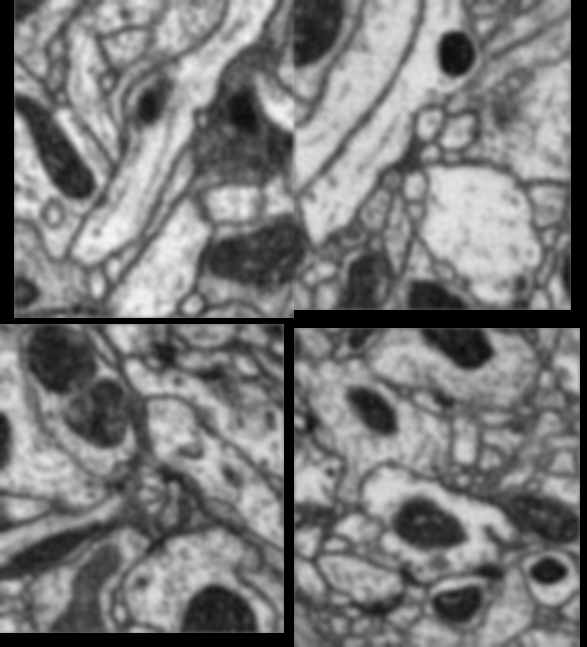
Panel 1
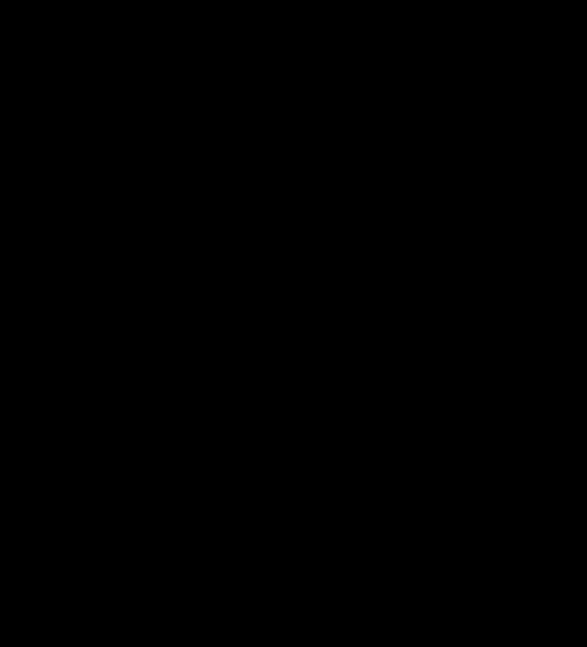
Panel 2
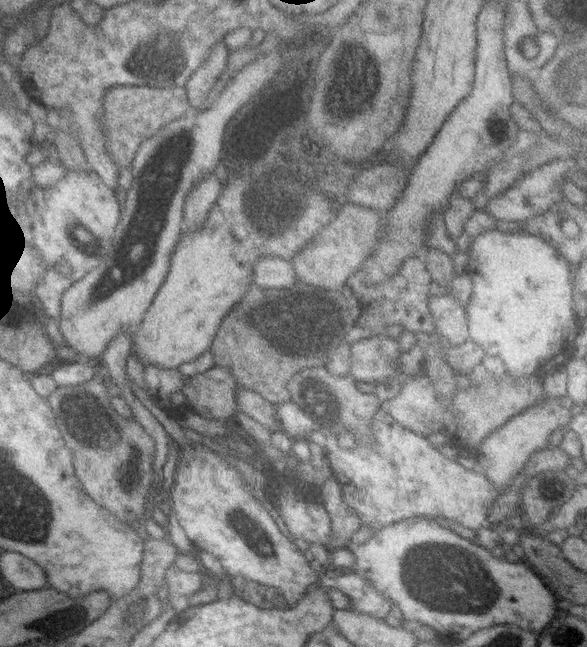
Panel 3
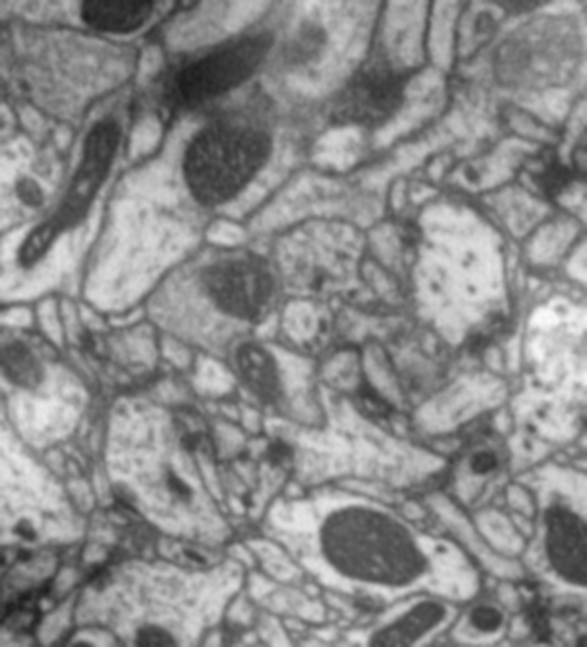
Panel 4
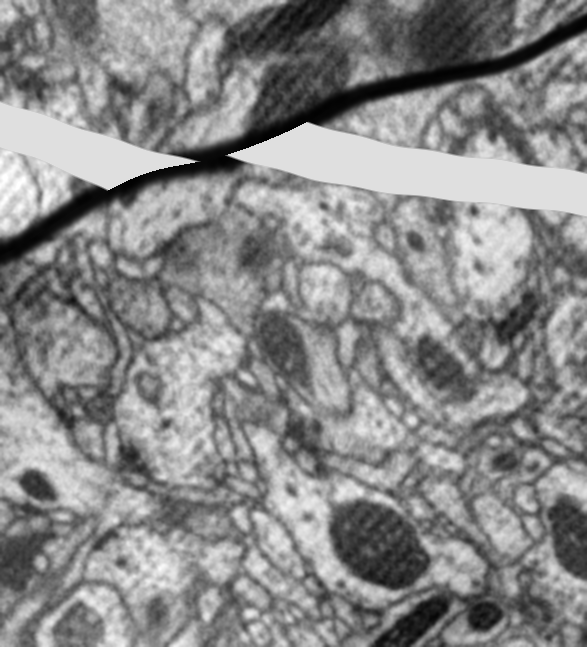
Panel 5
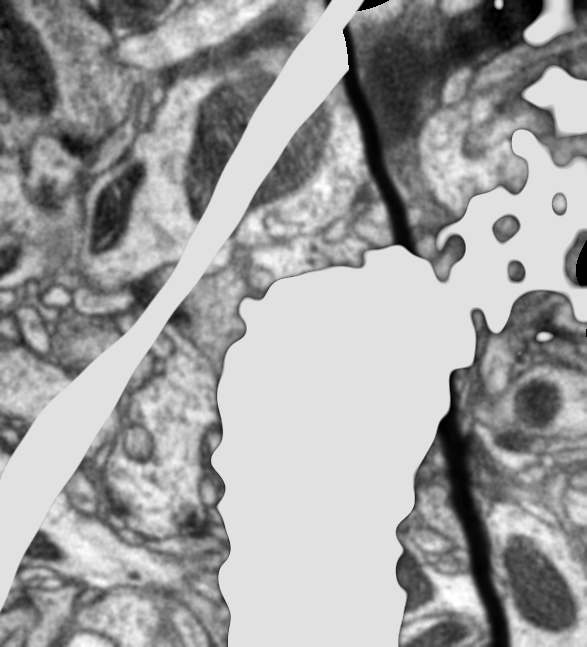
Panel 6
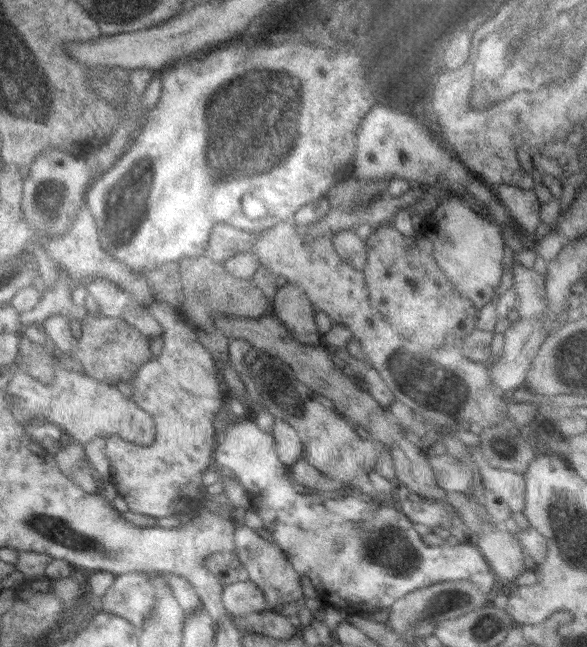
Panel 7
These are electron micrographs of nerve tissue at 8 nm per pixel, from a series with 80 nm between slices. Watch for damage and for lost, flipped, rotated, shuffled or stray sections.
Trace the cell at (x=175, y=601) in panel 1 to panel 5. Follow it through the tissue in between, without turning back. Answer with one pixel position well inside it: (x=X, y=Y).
(x=156, y=572)

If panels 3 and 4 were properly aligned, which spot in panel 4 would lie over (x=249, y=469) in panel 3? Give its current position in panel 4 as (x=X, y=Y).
(x=176, y=425)

